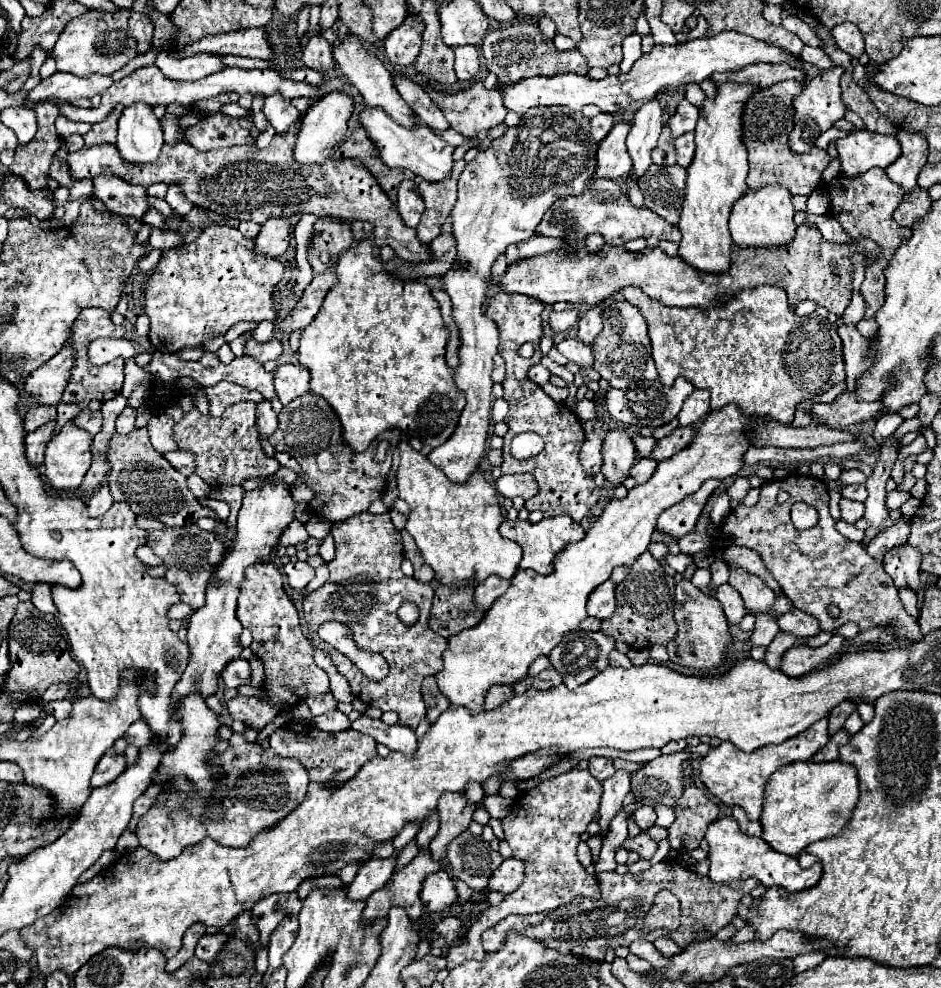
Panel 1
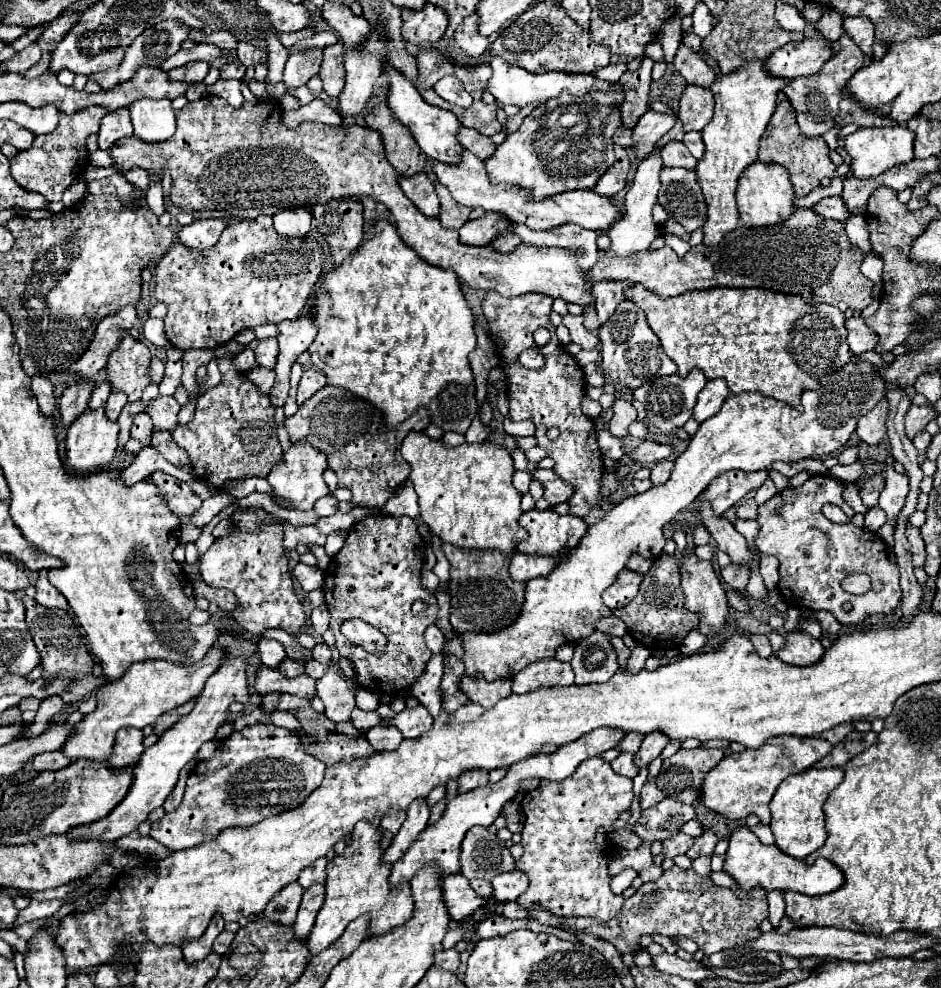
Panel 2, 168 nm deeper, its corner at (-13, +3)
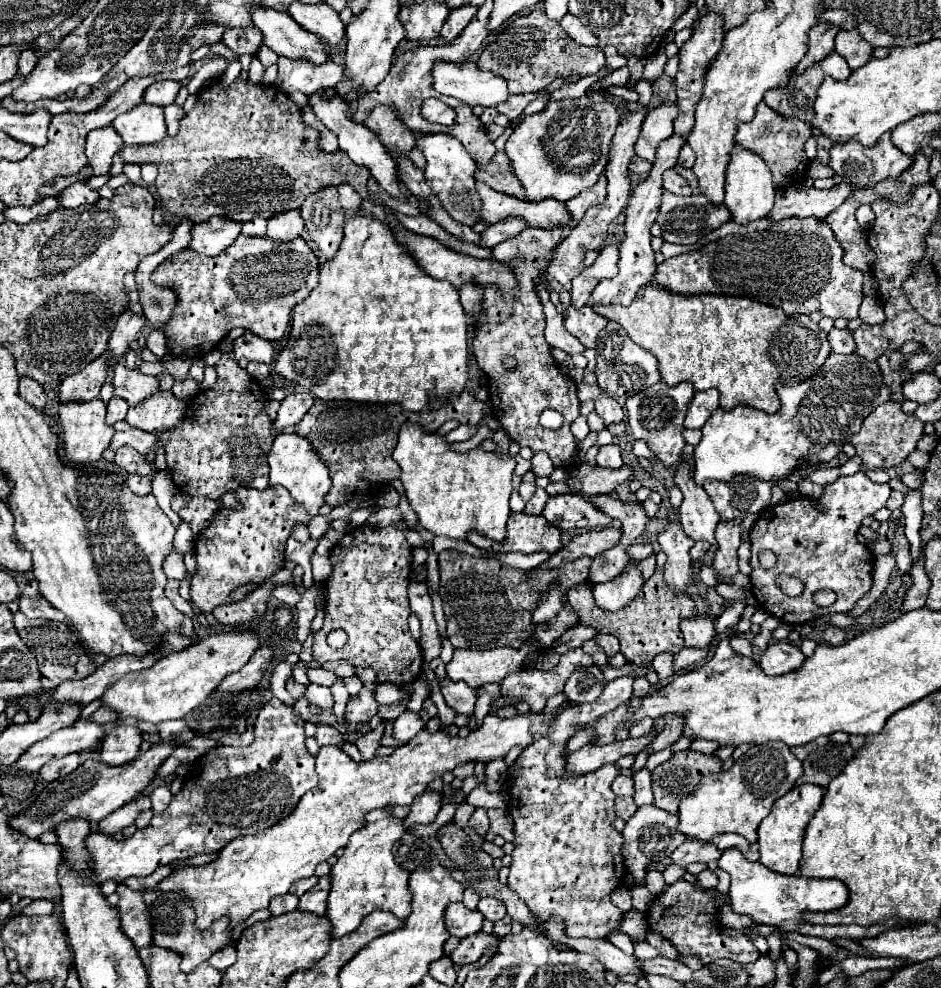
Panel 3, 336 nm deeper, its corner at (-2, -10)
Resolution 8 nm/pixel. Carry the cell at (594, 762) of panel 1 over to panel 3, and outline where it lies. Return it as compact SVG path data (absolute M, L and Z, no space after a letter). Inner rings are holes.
M619 774L619 776L613 780L613 792L615 792L617 796L631 796L631 794L633 794L633 778Z

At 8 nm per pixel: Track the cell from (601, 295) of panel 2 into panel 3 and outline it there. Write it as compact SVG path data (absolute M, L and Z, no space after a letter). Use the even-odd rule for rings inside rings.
M671 136L667 140L663 140L657 148L657 156L653 162L653 168L649 172L649 176L645 178L645 182L641 182L635 190L633 196L629 200L629 206L625 208L627 220L625 220L625 240L621 244L621 258L619 258L619 274L615 278L609 280L601 280L597 284L597 288L591 292L587 304L595 306L595 304L631 304L633 298L637 296L639 288L649 284L655 272L655 252L651 248L651 234L649 228L653 226L657 212L659 212L659 202L661 202L661 174L669 168L675 166L677 156L679 156L679 148L681 144L685 144L687 140L683 136Z

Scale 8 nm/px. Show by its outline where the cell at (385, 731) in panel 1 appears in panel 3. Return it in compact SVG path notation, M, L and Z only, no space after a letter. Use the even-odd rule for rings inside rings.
M403 712L395 718L395 728L393 728L393 738L399 742L399 744L405 744L409 740L413 740L417 736L417 732L425 726L425 722L421 720L419 714L413 714L413 712Z

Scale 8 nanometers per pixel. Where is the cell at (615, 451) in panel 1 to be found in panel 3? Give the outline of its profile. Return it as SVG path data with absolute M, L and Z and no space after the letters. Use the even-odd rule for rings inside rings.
M601 394L599 398L595 398L595 412L603 418L605 426L619 424L625 418L625 412L623 412L621 404L615 398L607 396L607 394Z

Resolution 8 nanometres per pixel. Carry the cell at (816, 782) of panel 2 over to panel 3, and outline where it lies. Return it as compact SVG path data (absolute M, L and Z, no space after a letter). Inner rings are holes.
M801 784L789 790L785 796L777 798L771 806L771 812L767 818L759 824L759 854L761 864L765 864L769 870L779 874L797 874L799 860L801 860L801 848L803 848L803 836L809 820L817 812L823 800L823 788L817 784Z

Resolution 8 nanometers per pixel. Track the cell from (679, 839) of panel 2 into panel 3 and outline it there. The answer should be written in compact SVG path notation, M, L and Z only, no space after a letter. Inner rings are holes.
M687 838L669 858L677 866L687 866L691 862L705 862L705 864L709 864L713 860L719 860L719 856L721 856L721 852L713 844L703 844L699 840Z

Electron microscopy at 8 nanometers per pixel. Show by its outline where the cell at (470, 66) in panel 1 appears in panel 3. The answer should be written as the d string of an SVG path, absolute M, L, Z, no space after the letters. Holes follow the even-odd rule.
M465 6L465 8L457 8L449 14L449 18L445 20L443 28L441 28L441 38L445 42L451 42L455 40L465 28L467 24L473 20L473 16L477 14L477 8L475 6Z

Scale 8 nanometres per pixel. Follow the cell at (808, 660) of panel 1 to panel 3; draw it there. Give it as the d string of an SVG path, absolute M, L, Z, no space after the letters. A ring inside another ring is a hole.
M773 642L759 658L759 666L767 676L783 676L803 666L805 656L799 646L791 642Z

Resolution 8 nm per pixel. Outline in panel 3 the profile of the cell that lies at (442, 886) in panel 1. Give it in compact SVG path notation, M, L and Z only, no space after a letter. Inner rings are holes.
M451 902L445 910L445 926L451 936L465 938L481 930L483 916L477 910L465 908L461 902Z

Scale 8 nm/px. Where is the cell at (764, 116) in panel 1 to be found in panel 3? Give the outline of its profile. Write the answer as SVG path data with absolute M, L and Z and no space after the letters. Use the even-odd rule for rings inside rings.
M761 102L757 106L757 114L755 114L753 122L741 124L737 128L737 144L763 158L763 162L769 166L769 170L773 174L775 188L787 188L787 186L795 184L799 180L799 172L801 172L801 184L805 184L809 158L805 156L803 144L809 138L811 138L811 128L805 122L787 120L787 118L779 116L777 112L773 112L765 102Z

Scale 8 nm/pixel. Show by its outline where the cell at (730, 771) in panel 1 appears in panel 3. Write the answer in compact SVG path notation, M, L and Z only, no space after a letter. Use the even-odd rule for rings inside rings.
M787 744L753 746L727 772L703 776L701 782L697 784L695 792L681 800L681 804L679 804L679 830L685 836L697 838L697 840L705 840L705 842L711 840L717 834L735 832L735 834L741 834L743 838L747 838L747 842L753 844L757 840L757 826L769 814L773 800L777 800L783 794L787 794L795 786L795 782L797 782L797 778L801 774L803 774L803 764L801 764L801 760L797 760L793 756L793 752L789 750Z

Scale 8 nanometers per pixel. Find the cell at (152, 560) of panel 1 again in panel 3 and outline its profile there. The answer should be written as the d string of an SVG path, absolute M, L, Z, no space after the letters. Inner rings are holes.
M175 550L165 558L165 574L167 578L175 578L175 580L183 580L185 576L185 564L183 564L183 556L177 554Z

